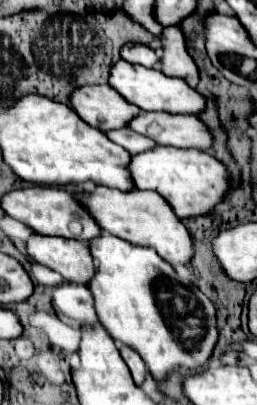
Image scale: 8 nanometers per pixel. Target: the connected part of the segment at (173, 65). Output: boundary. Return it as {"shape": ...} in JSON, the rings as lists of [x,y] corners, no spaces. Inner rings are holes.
{"shape":[[[181,25],[165,27],[163,29],[165,49],[161,59],[161,71],[169,77],[181,77],[191,87],[197,87],[199,83],[199,71],[193,63],[193,57],[185,49],[185,35],[181,35]]]}

